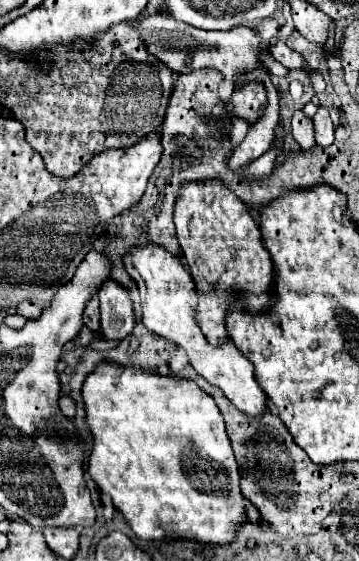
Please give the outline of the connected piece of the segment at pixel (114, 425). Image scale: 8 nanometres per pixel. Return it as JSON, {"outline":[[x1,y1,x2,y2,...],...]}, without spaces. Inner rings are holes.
{"outline":[[101,362,93,372,89,372,83,382,81,396,93,438,89,474,97,482,99,490,111,496,113,506,121,510,139,538,189,538,213,544,227,544,235,538,239,522,247,518,241,504,241,476,225,434,223,416,211,396,207,396,193,380,159,374,157,370,145,370,141,366,121,366,115,362]]}

